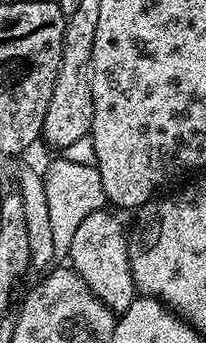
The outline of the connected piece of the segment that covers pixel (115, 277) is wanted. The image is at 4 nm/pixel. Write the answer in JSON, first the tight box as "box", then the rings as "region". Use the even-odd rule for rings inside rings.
{"box":[68,208,136,315],"region":[[[105,208],[98,209],[80,227],[76,227],[76,235],[72,235],[72,247],[68,254],[69,264],[88,283],[95,295],[100,298],[108,308],[116,315],[121,315],[134,301],[136,290],[132,271],[130,270],[130,251],[128,248],[128,236],[122,230],[122,225],[106,213]]]}

